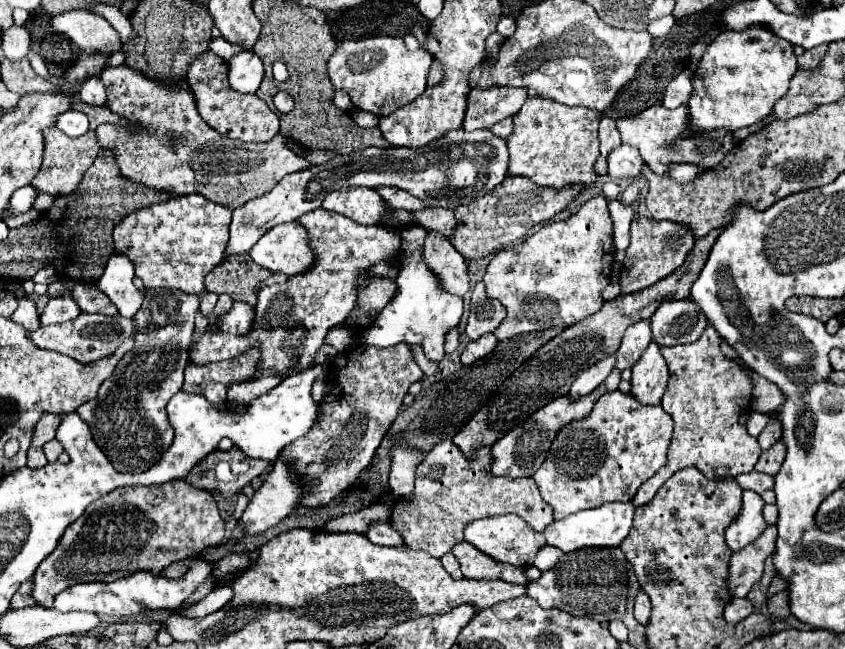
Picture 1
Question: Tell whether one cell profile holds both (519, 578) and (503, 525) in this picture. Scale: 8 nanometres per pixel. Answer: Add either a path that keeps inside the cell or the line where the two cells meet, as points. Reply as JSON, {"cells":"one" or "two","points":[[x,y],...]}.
{"cells":"two","points":[[464,539],[469,544],[475,546],[476,549],[488,554],[499,562],[520,566],[525,569]]}

